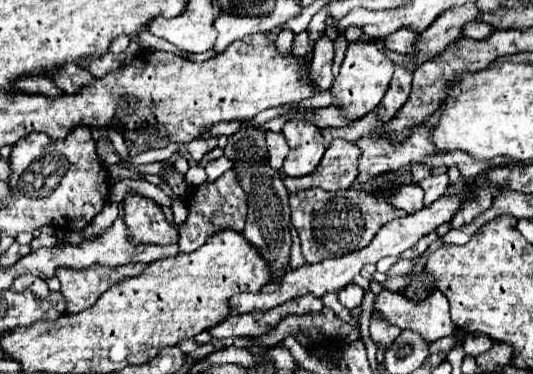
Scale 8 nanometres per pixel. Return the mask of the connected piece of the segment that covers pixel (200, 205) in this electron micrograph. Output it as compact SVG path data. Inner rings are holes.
M234 170L224 172L218 180L214 182L204 182L200 188L190 188L184 204L188 208L188 218L186 222L180 226L180 252L194 252L198 250L212 234L220 232L220 230L236 230L242 232L244 224L246 224L246 192L240 186L240 180L236 176Z

